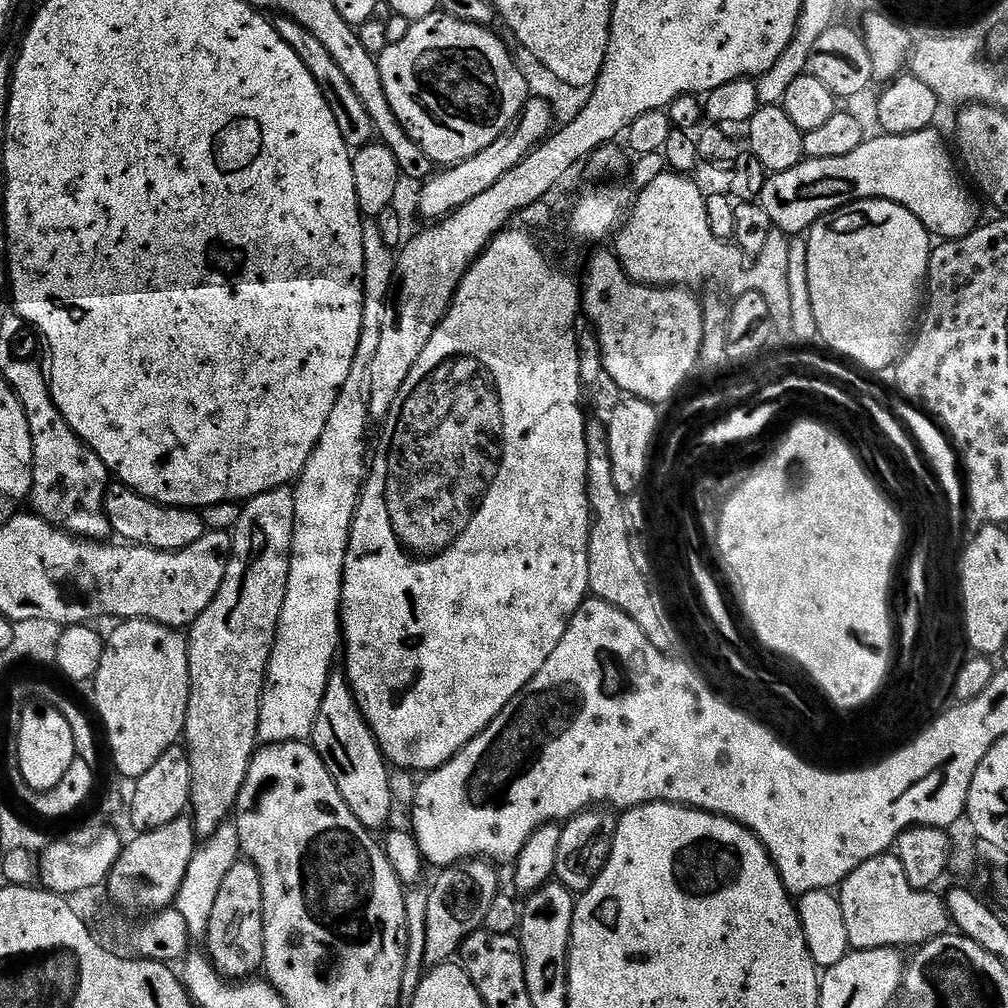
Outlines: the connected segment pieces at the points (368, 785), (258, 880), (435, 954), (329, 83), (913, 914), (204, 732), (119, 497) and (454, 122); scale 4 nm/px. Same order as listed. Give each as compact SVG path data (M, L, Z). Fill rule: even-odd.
M333 670L328 675L326 694L322 694L322 706L318 706L318 718L314 722L310 743L322 758L326 770L330 770L330 778L334 778L338 794L342 794L342 802L350 806L350 814L354 814L354 818L369 830L387 829L388 819L392 816L390 765L381 754L370 726L364 721L343 671Z
M236 860L226 873L226 878L222 878L222 886L214 902L214 910L210 914L206 943L208 959L225 980L243 982L255 977L263 969L266 926L262 878L258 874L258 866L254 866L249 860Z
M483 858L462 860L439 873L424 908L424 960L428 968L449 963L470 934L481 931L498 892L497 865Z
M277 15L274 23L282 42L286 42L286 46L290 46L294 54L302 58L302 66L306 66L306 70L314 74L314 82L318 82L326 102L330 102L330 110L338 122L338 130L342 130L342 138L346 138L348 147L353 150L364 148L375 137L376 131L370 122L370 114L366 114L358 94L354 94L354 86L350 86L346 79L346 74L342 74L342 69L334 63L330 50L326 50L326 46L322 46L322 42L318 42L318 38L314 38L314 34L306 30L306 26L294 22L288 16Z
M896 854L875 856L862 862L862 866L858 866L858 870L854 870L838 886L849 945L856 950L862 948L895 948L900 950L905 947L903 944L919 946L945 935L950 928L948 905L943 895L935 896L935 894L936 892L932 890L924 891L910 886L907 882L906 871Z
M285 486L253 496L241 507L232 532L232 557L228 559L226 578L222 578L222 586L214 602L206 606L204 613L186 632L190 694L182 740L188 749L188 761L192 767L190 815L196 825L196 835L200 838L214 835L233 815L236 799L250 770L252 755L258 751L258 714L264 675L272 657L278 618L288 593L295 497L295 491Z
M119 482L108 485L108 493L104 495L104 509L108 521L121 541L131 542L136 546L157 548L163 552L177 552L202 538L205 534L204 518L199 511L191 508L173 508L166 504L158 504L140 496L133 488Z
M437 10L426 18L411 21L406 38L389 44L378 57L382 86L386 90L386 98L390 98L394 114L398 114L398 122L402 122L406 134L422 146L433 165L461 164L466 158L474 158L474 154L486 150L494 138L515 124L524 103L530 99L527 78L520 73L507 46L492 30L491 27L471 24L454 18L446 11Z

